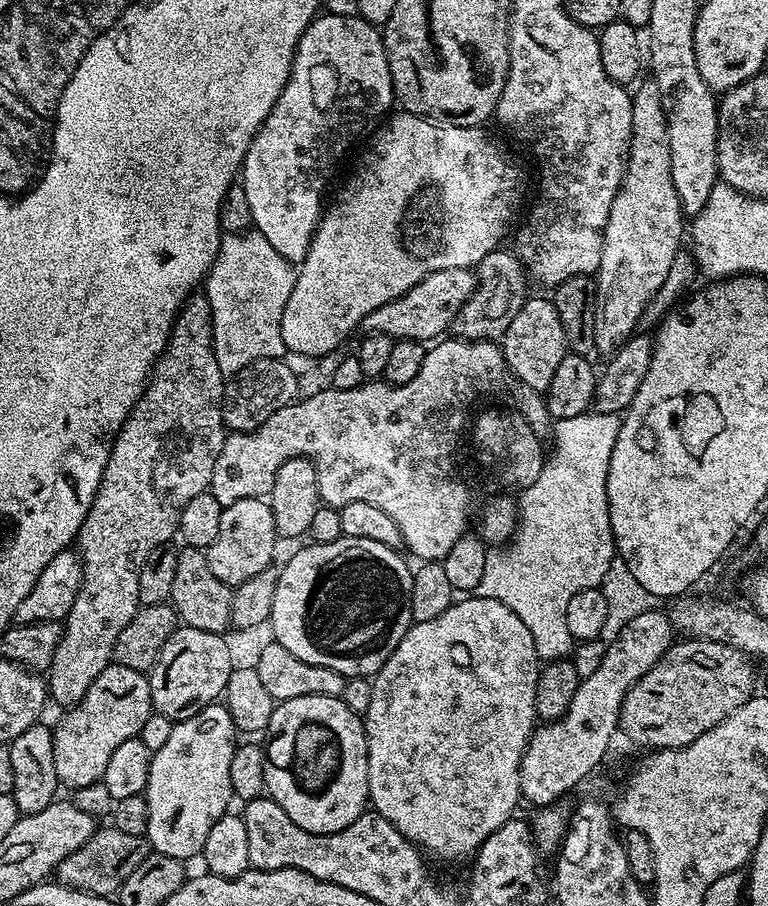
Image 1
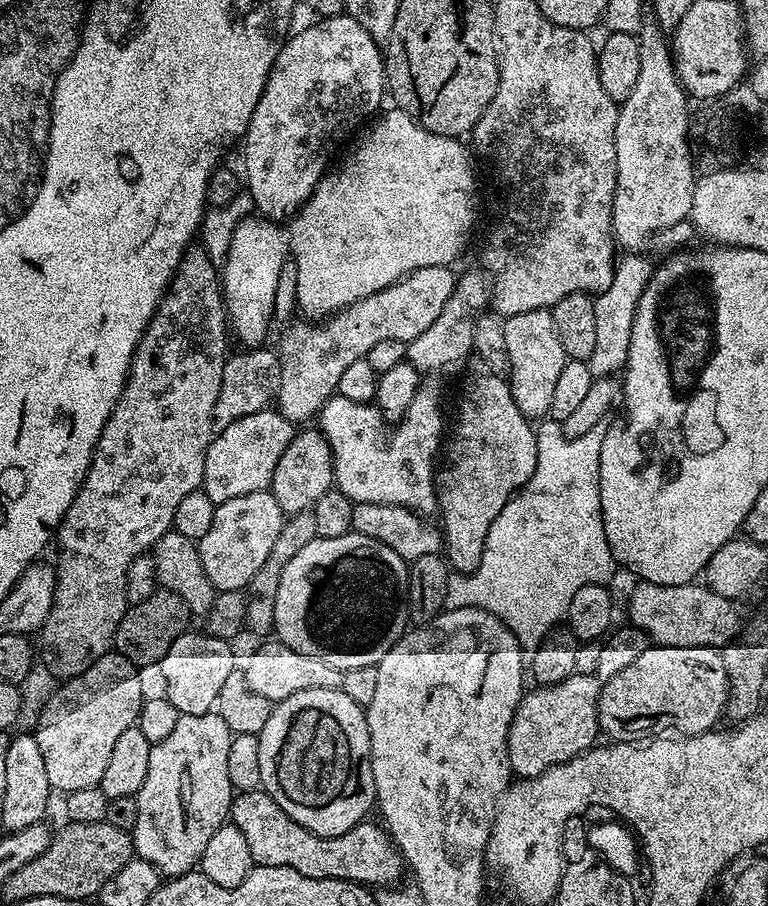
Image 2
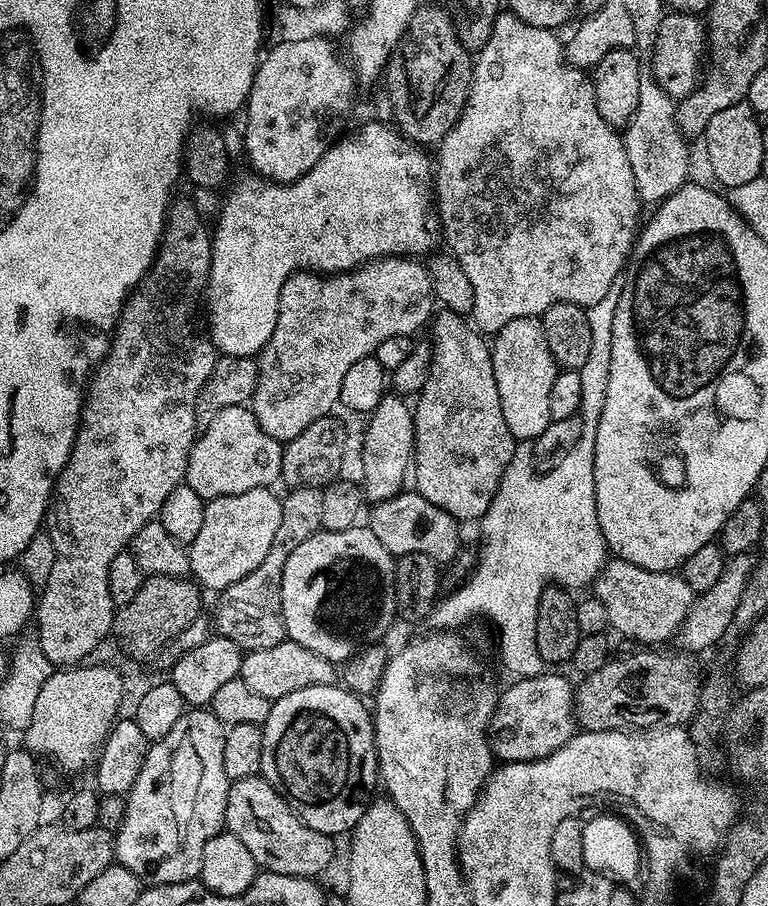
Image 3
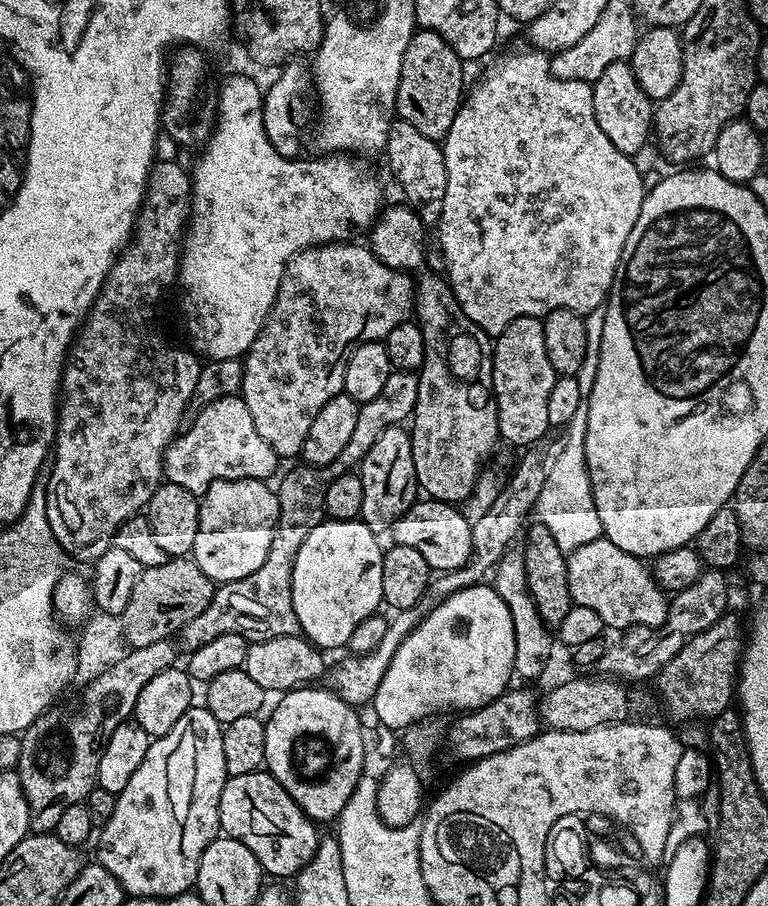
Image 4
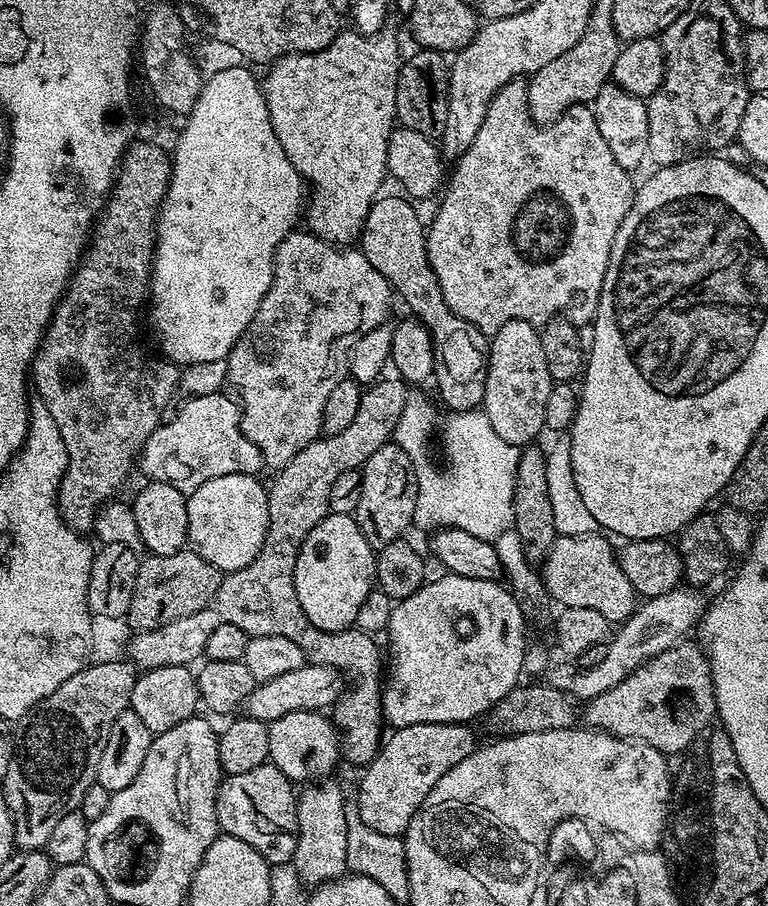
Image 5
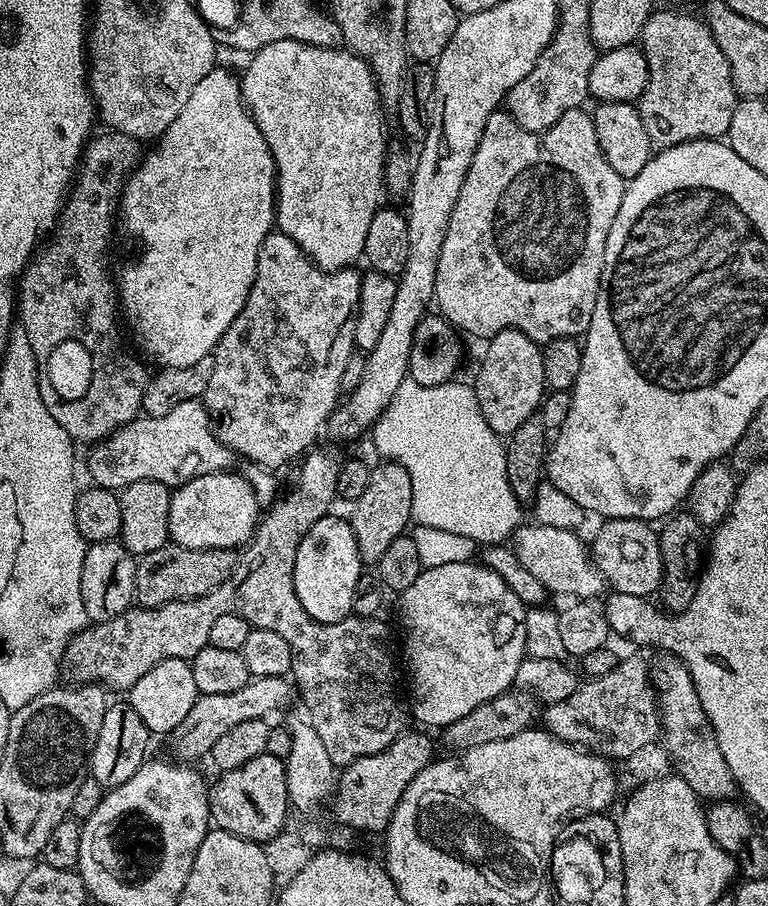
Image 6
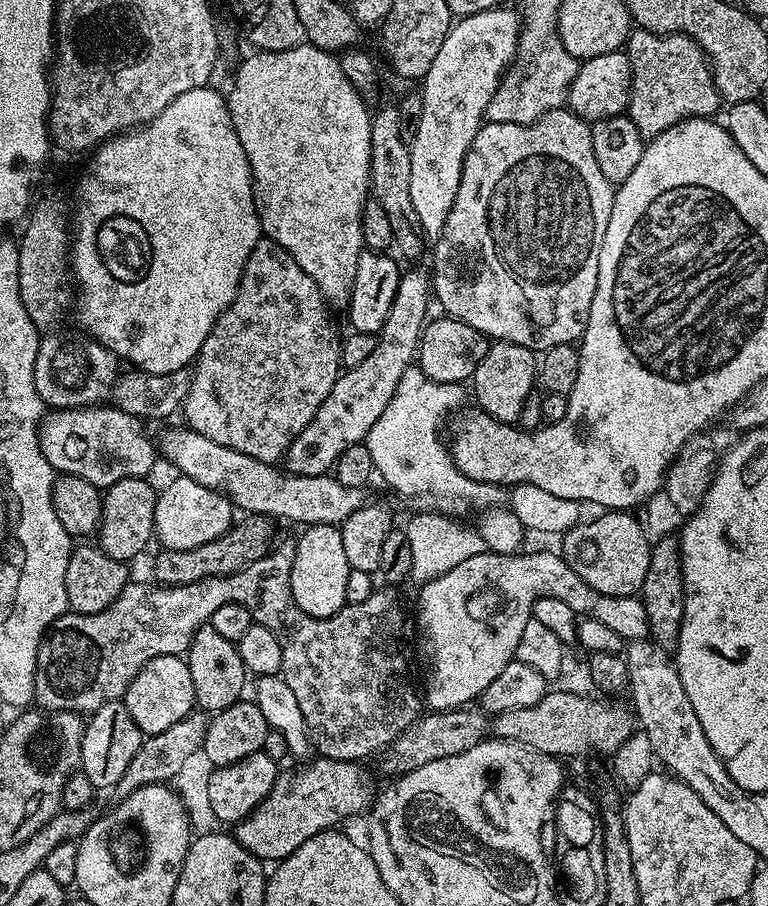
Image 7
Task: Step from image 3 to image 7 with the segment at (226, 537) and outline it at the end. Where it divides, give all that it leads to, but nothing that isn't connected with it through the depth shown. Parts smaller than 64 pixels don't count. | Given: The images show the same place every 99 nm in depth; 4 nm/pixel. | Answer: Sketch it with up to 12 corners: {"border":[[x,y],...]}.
{"border":[[177,475],[159,489],[154,533],[170,550],[232,527],[221,492]]}

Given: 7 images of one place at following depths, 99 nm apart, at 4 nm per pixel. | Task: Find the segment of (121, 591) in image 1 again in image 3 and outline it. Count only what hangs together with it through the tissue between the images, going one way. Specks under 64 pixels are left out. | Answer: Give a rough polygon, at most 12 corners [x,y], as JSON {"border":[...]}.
{"border":[[173,199],[86,385],[38,647],[109,639],[110,564],[157,519],[218,353],[212,232]]}

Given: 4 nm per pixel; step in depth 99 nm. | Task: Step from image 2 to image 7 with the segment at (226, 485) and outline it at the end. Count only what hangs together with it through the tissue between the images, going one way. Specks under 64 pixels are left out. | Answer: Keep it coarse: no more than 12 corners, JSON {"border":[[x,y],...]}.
{"border":[[115,406],[57,408],[40,445],[98,489],[147,477],[158,448]]}

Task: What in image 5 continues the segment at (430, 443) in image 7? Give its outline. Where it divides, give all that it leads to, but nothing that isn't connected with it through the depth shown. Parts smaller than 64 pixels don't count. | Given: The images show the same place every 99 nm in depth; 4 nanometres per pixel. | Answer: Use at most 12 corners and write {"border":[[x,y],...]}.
{"border":[[409,391],[394,443],[416,467],[415,527],[499,541],[521,449],[482,410]]}

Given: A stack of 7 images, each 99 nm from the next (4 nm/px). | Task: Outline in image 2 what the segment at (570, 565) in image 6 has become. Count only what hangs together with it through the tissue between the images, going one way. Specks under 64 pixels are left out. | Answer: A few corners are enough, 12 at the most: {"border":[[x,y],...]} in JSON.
{"border":[[635,585],[631,627],[659,647],[722,648],[735,603],[707,585]]}

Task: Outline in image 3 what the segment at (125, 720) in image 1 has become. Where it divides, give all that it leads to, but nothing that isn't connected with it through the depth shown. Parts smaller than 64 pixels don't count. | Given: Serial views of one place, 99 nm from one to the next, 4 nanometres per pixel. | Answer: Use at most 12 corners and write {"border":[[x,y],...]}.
{"border":[[104,664],[53,671],[23,733],[29,752],[89,771],[121,715]]}

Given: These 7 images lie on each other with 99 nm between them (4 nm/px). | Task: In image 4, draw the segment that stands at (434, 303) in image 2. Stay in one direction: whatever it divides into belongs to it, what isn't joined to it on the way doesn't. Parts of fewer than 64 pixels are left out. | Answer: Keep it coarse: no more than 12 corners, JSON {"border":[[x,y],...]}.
{"border":[[360,242],[285,264],[239,395],[299,457],[360,344],[414,308],[414,280]]}

